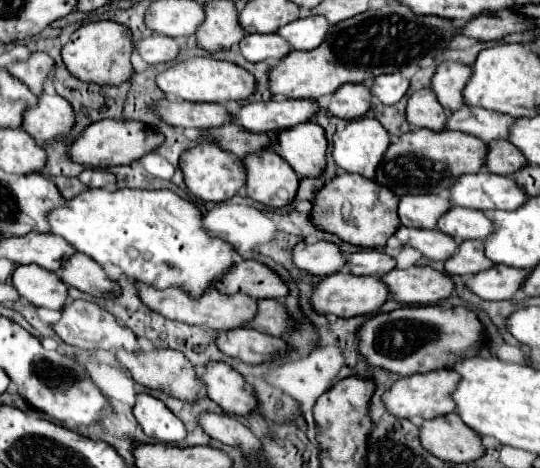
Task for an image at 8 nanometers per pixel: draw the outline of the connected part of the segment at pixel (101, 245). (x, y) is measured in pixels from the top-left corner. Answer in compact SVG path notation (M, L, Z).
M88 189L76 195L74 199L66 201L66 205L54 209L50 213L50 225L54 235L64 237L80 253L92 257L96 263L100 265L112 263L120 267L126 277L144 285L152 285L156 289L180 287L192 299L200 299L200 295L204 295L204 291L222 277L222 273L226 275L226 271L232 269L236 255L236 249L232 245L204 231L202 211L194 203L178 197L174 191L168 189L156 189L156 191Z

